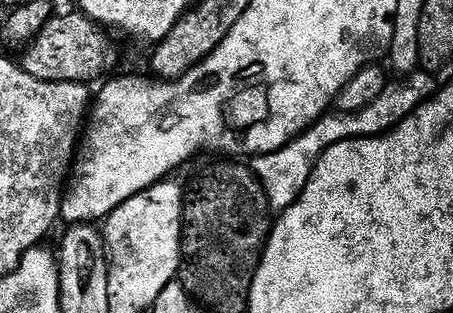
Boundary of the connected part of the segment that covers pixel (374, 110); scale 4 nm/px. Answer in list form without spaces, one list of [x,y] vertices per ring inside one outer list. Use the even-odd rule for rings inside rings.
[[[412,57],[412,65],[404,65],[404,69],[400,69],[400,65],[390,65],[390,67],[394,78],[387,82],[385,91],[370,106],[354,113],[337,110],[336,117],[321,118],[311,129],[301,133],[299,137],[288,142],[279,151],[260,154],[251,160],[250,168],[263,187],[269,208],[273,212],[284,212],[297,201],[306,183],[309,182],[314,167],[330,147],[358,137],[381,136],[400,125],[424,101],[433,96],[431,74],[420,68],[420,57]]]

